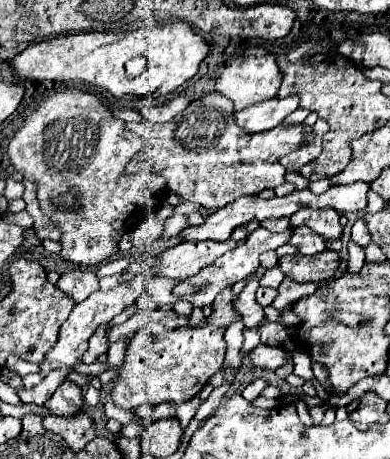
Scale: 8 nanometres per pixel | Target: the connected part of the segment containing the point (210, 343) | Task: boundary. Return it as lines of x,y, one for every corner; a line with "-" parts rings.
201,326
201,328
175,328
175,330
167,330
159,336
147,336
145,330
139,330
131,340
129,340
129,354
127,360
119,372
119,382
117,382
117,406
125,408
125,410
133,410
141,404
149,404
149,406
157,406
163,402
187,402
191,398
195,398
203,386
209,382
209,378
221,370
223,366
223,358
225,358
225,340
223,340
225,328
219,326

